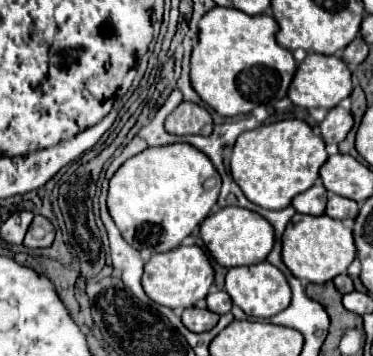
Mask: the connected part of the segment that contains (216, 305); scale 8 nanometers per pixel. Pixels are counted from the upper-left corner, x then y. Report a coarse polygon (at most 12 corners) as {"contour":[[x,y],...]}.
{"contour":[[210,292],[206,296],[208,310],[226,314],[232,308],[228,292]]}

